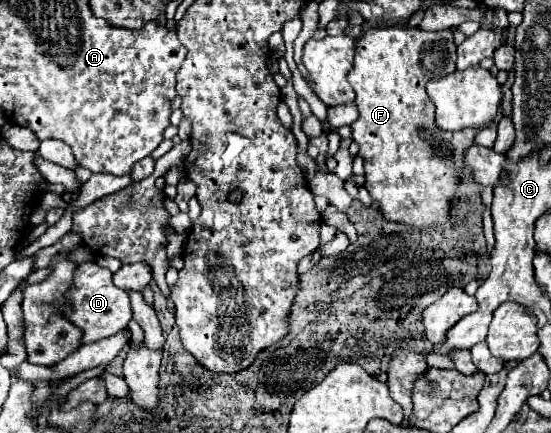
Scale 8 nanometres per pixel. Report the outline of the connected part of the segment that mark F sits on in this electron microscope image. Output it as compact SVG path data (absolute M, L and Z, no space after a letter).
M407 23L385 27L375 25L367 29L355 45L355 59L351 71L347 73L347 79L357 93L355 103L359 117L351 125L351 131L353 141L359 145L359 155L365 159L365 187L389 221L401 221L413 227L425 227L433 223L439 225L447 221L449 205L455 197L455 183L465 171L461 165L461 151L473 143L479 129L467 127L457 133L437 129L435 109L425 85L429 79L439 79L453 73L455 61L457 45L453 41L451 29L429 33L419 27L409 27Z

